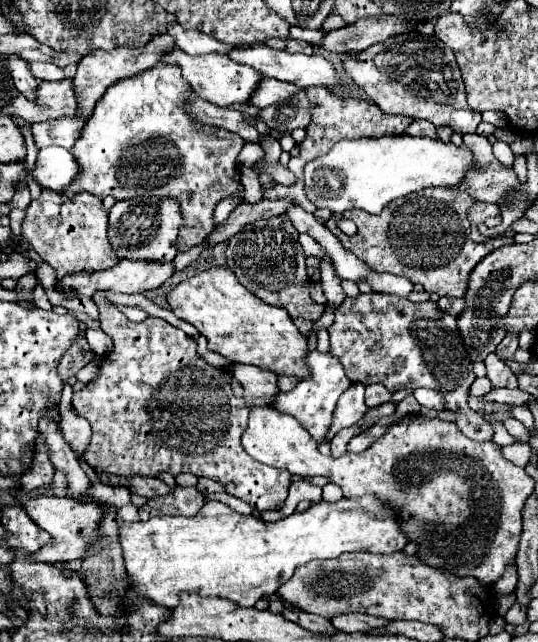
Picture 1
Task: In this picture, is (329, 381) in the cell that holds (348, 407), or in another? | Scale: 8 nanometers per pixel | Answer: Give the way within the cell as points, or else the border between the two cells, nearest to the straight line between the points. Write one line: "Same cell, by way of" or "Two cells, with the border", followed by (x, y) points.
Two cells, with the border (327, 442), (327, 434), (329, 434), (331, 429), (339, 398), (352, 383)

